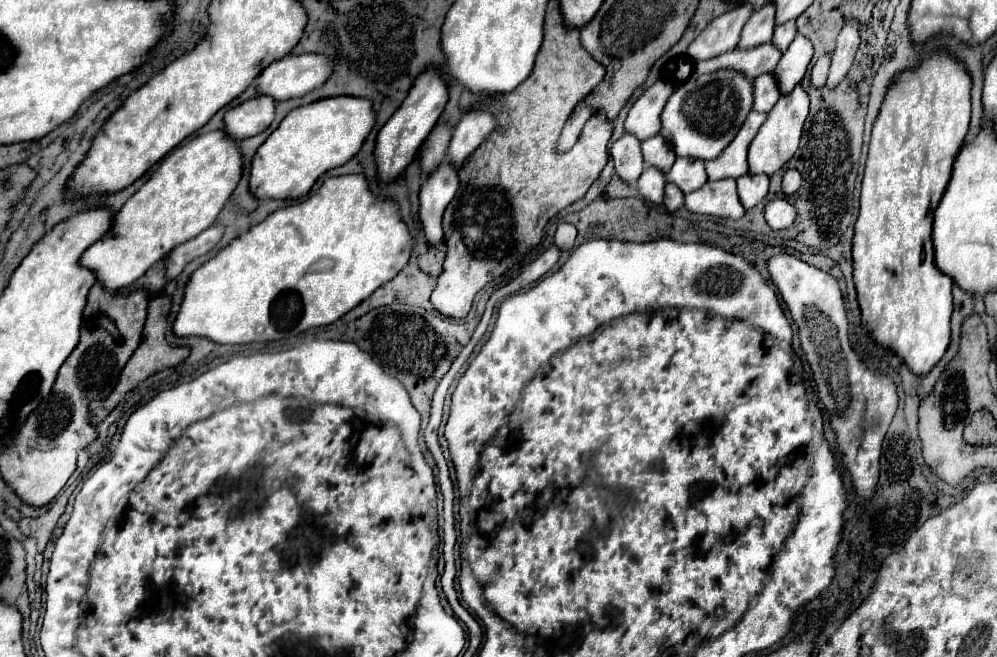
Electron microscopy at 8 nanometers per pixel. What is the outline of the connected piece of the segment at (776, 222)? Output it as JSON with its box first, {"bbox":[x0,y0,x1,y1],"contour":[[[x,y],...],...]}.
{"bbox":[766,199,796,231],"contour":[[[774,199],[774,201],[766,203],[766,221],[768,221],[770,229],[784,231],[784,229],[794,225],[796,209],[786,199]]]}

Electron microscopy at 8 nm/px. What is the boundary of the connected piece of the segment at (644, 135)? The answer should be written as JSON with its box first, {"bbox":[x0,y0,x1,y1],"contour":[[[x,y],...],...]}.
{"bbox":[626,81,674,141],"contour":[[[656,81],[652,87],[644,91],[644,95],[632,105],[628,117],[626,117],[626,133],[636,135],[640,141],[646,141],[654,135],[658,135],[662,121],[660,113],[672,95],[674,85],[666,81]]]}

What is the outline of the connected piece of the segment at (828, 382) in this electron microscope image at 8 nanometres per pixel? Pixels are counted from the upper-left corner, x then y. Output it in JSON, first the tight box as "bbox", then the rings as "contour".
{"bbox":[768,253,898,501],"contour":[[[788,253],[772,257],[768,261],[768,271],[798,325],[800,343],[808,363],[812,365],[820,399],[832,417],[830,425],[836,431],[838,449],[844,455],[858,497],[866,501],[876,489],[882,441],[898,407],[894,379],[870,371],[852,349],[844,299],[838,281],[830,273],[820,271]]]}

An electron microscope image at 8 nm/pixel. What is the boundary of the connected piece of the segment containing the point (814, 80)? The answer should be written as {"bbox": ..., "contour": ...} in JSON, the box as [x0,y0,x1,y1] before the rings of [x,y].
{"bbox":[810,55,830,87],"contour":[[[822,55],[816,65],[812,67],[812,75],[810,75],[810,83],[814,87],[822,87],[826,85],[826,77],[828,77],[828,67],[830,67],[830,57]]]}

